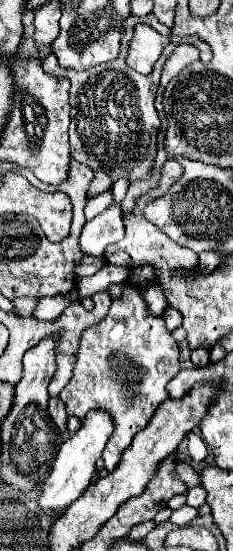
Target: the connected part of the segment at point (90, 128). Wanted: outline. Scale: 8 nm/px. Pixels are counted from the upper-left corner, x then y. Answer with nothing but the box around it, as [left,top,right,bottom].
[43,43,165,181]

